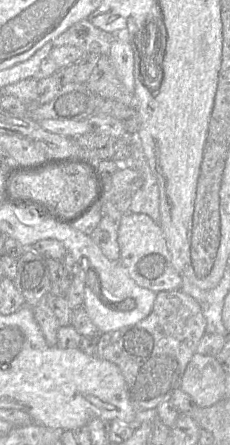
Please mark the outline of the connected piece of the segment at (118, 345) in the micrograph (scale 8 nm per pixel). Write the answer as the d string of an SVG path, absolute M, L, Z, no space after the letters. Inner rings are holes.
M181 290L161 291L156 293L153 309L145 319L101 334L96 356L118 366L137 412L154 410L180 388L185 369L205 333L206 319L195 299Z

